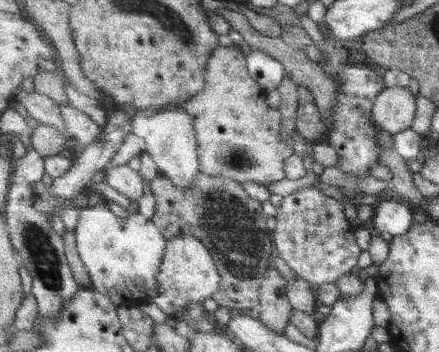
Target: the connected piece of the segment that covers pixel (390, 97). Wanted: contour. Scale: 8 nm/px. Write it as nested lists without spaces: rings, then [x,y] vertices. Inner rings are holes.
[[[409,87],[380,92],[375,105],[378,125],[393,134],[412,128],[418,117],[418,96]]]

